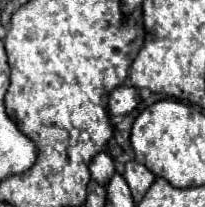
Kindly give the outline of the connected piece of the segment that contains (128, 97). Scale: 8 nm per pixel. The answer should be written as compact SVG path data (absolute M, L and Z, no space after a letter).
M122 85L110 93L108 109L112 115L128 115L132 109L136 109L138 103L140 103L140 89L132 85Z

